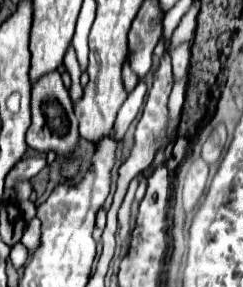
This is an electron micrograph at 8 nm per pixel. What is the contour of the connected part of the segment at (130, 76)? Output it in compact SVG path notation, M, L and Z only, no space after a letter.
M126 59L124 61L124 67L122 67L122 81L124 81L124 89L128 91L128 93L132 93L134 91L134 87L138 85L138 75L136 75L136 71L132 69L132 65L130 65L130 59Z

